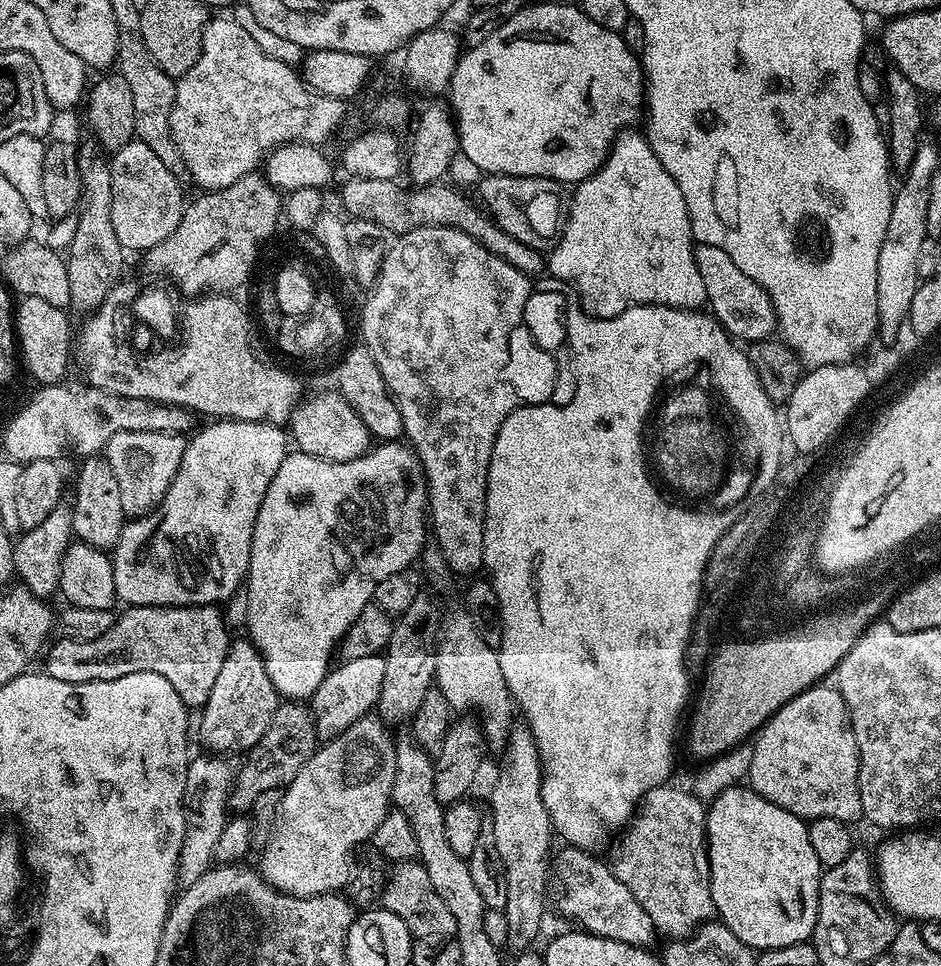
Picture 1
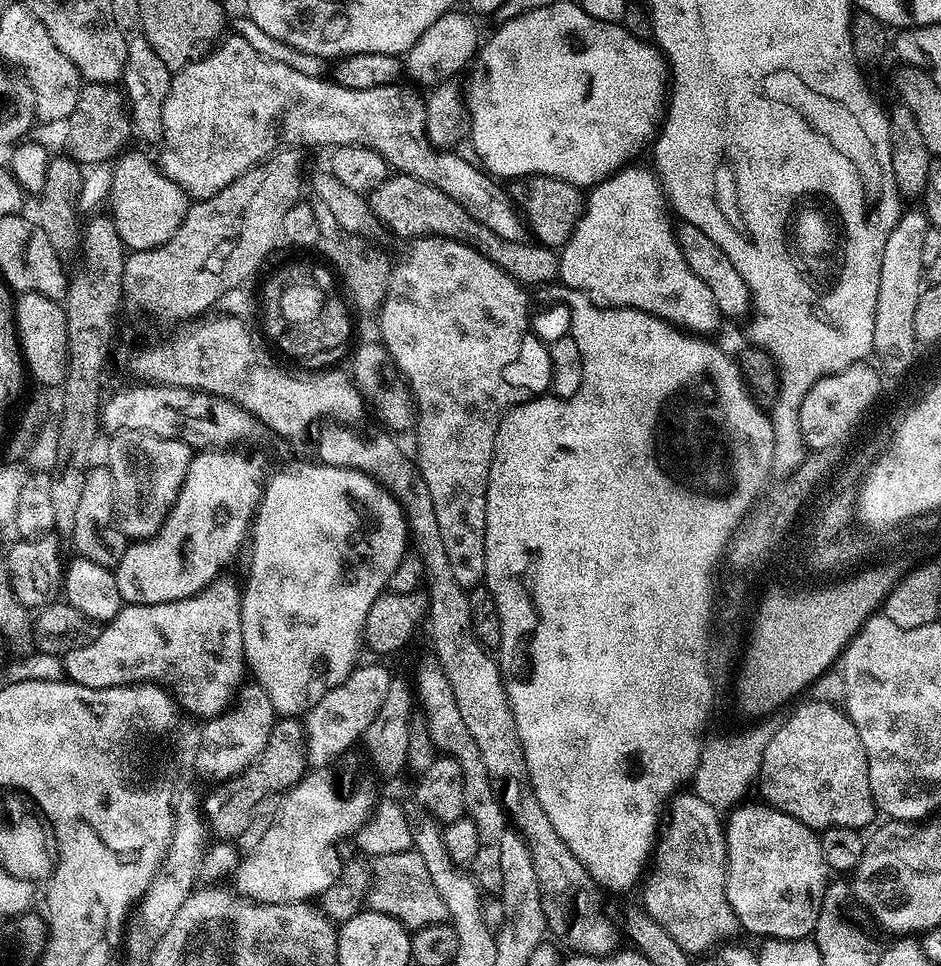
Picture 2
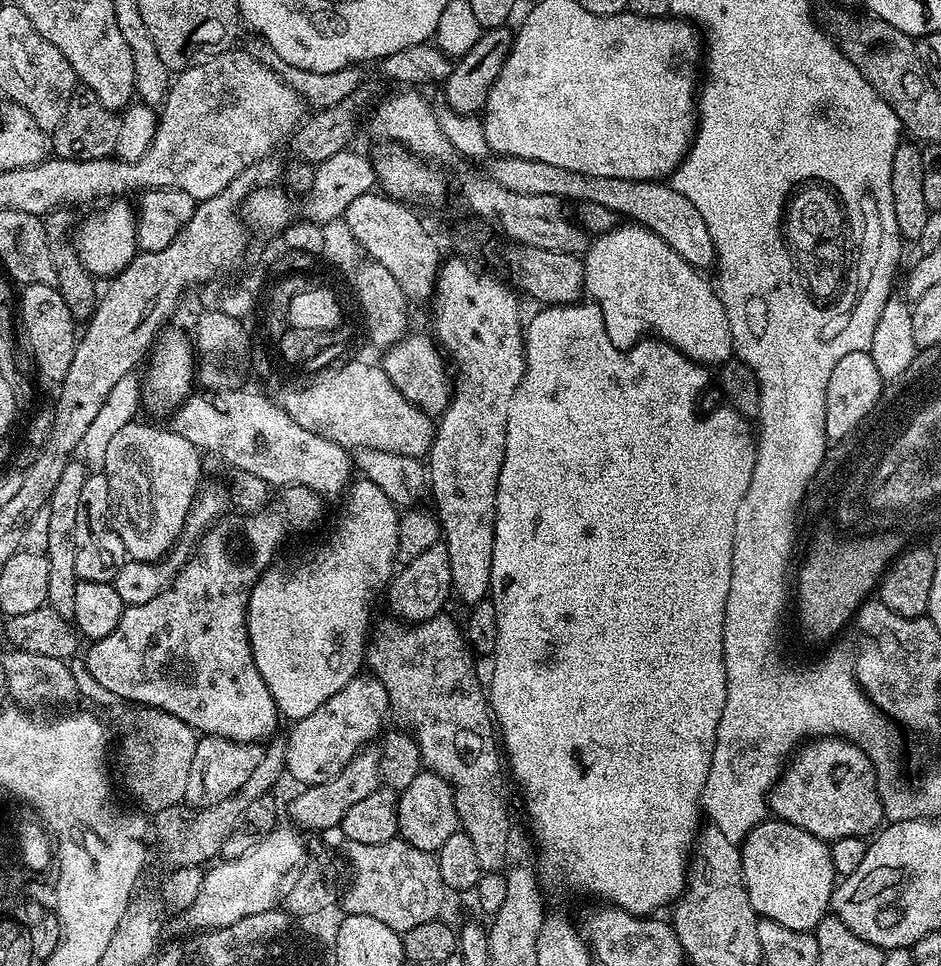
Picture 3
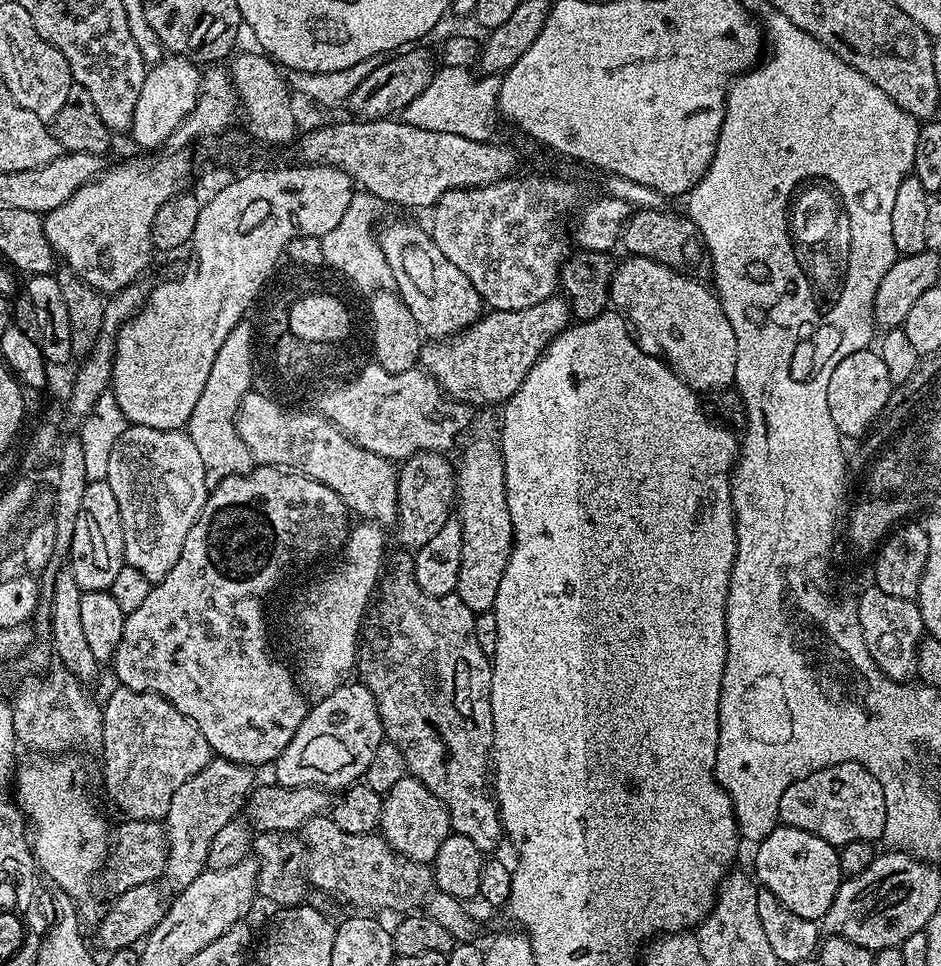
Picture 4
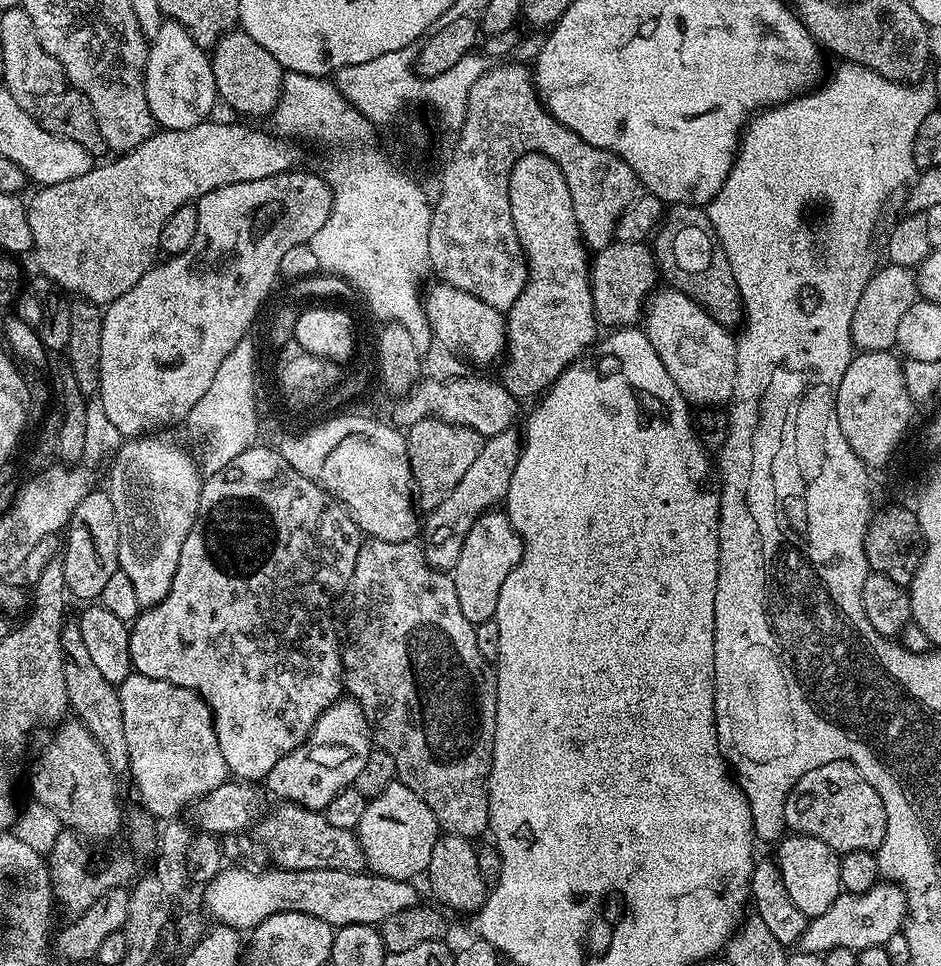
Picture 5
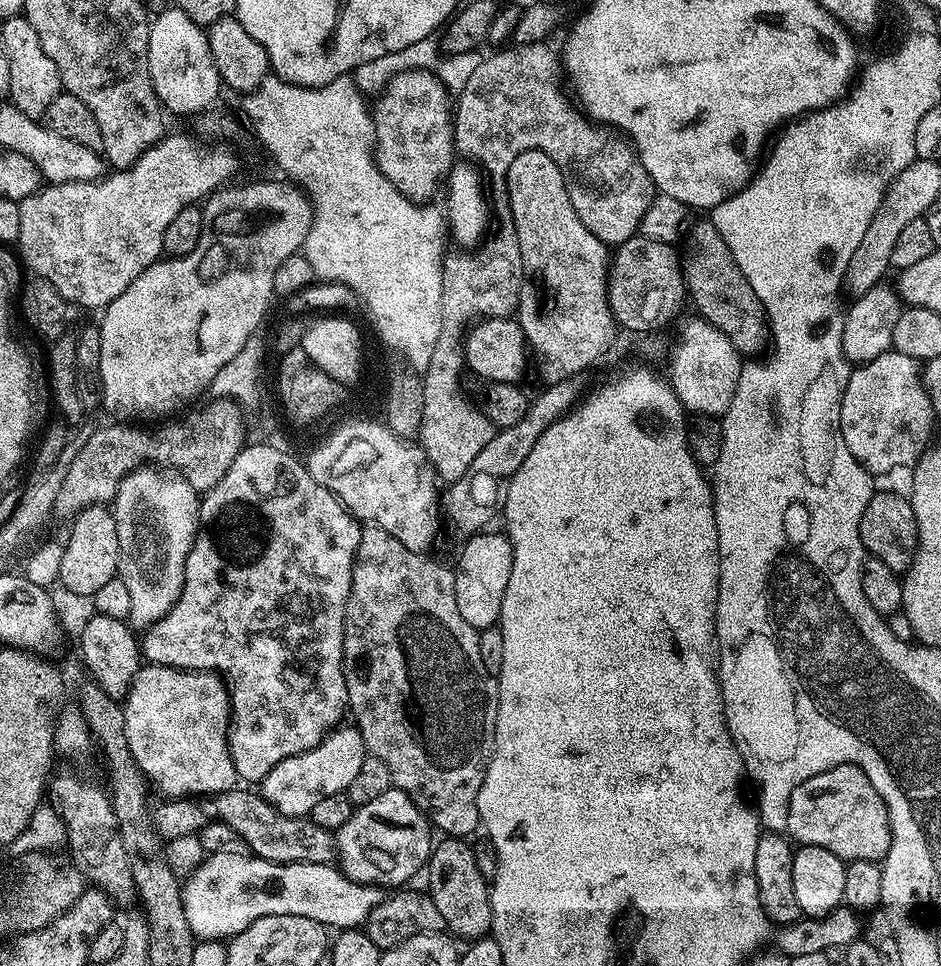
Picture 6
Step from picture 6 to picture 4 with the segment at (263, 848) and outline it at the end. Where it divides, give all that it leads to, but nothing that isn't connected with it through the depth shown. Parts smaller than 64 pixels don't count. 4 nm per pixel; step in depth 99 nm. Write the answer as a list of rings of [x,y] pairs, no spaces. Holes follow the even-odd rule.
[[[325,814],[310,818],[302,829],[302,839],[306,849],[306,876],[326,892],[341,896],[350,904],[357,904],[357,909],[389,908],[399,914],[412,914],[427,901],[434,888],[432,869],[429,865],[419,864],[402,854],[398,854],[379,834],[346,834],[333,822],[331,815]]]

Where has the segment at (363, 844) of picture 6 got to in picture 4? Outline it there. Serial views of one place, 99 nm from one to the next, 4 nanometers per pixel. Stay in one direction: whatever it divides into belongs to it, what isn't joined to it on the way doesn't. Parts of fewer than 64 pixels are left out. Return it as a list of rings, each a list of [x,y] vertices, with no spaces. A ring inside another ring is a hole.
[[[409,775],[404,776],[402,782],[397,782],[389,792],[383,793],[383,797],[379,835],[398,854],[419,864],[431,865],[442,842],[446,842],[452,832],[452,823],[444,803],[434,794],[430,794],[430,790],[426,790],[420,780]]]

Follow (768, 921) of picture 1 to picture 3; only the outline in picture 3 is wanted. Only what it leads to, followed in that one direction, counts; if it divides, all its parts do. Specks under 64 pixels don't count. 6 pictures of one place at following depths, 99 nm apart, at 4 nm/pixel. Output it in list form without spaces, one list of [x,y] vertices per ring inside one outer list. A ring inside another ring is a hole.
[[[765,818],[758,826],[754,826],[754,830],[748,832],[744,843],[739,845],[739,850],[746,894],[750,894],[750,906],[754,906],[757,917],[790,926],[790,930],[812,932],[818,922],[829,915],[832,892],[836,888],[838,877],[834,862],[830,862],[830,847],[825,841],[785,820]]]

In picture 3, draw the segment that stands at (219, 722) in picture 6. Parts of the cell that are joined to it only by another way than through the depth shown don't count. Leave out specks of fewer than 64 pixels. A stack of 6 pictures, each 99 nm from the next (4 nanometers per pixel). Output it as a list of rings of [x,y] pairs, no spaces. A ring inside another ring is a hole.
[[[132,706],[127,710],[120,720],[120,772],[129,794],[152,814],[177,807],[184,800],[190,762],[194,762],[196,729],[157,708]]]

